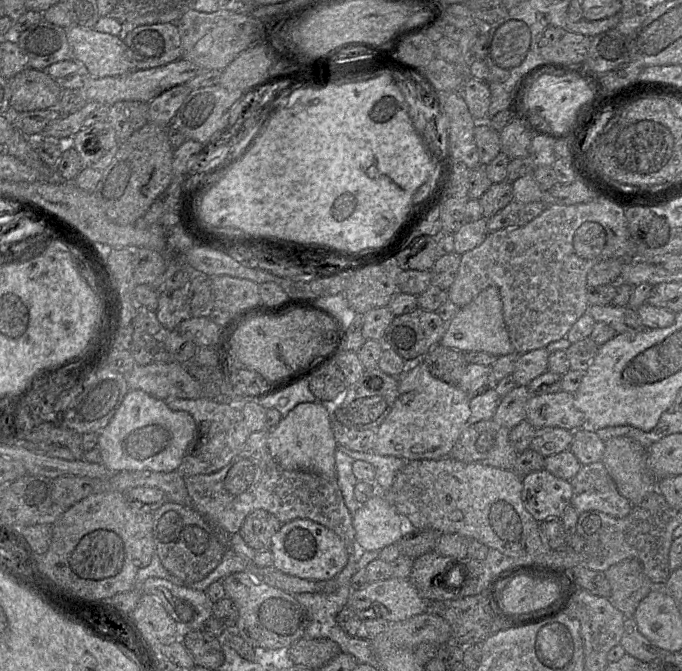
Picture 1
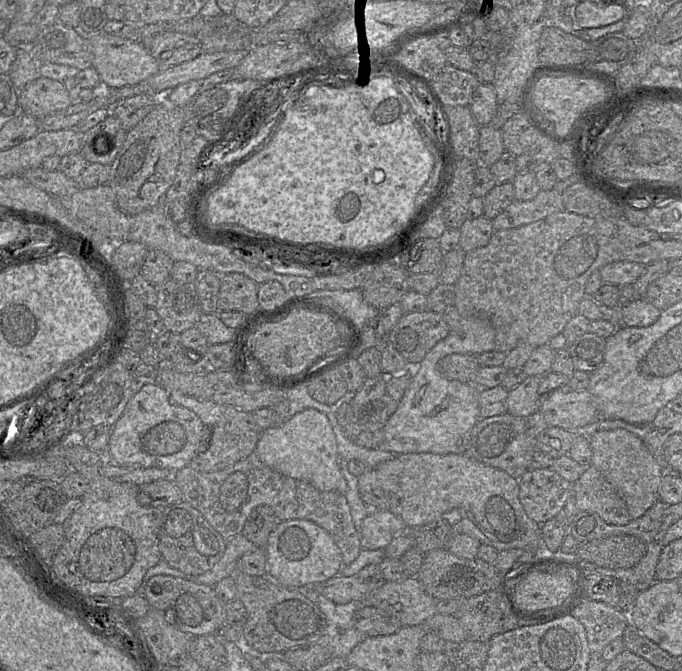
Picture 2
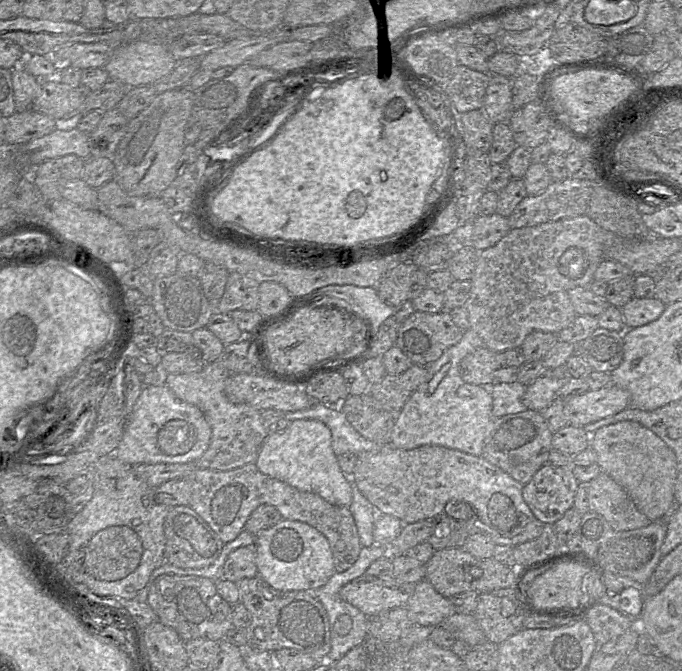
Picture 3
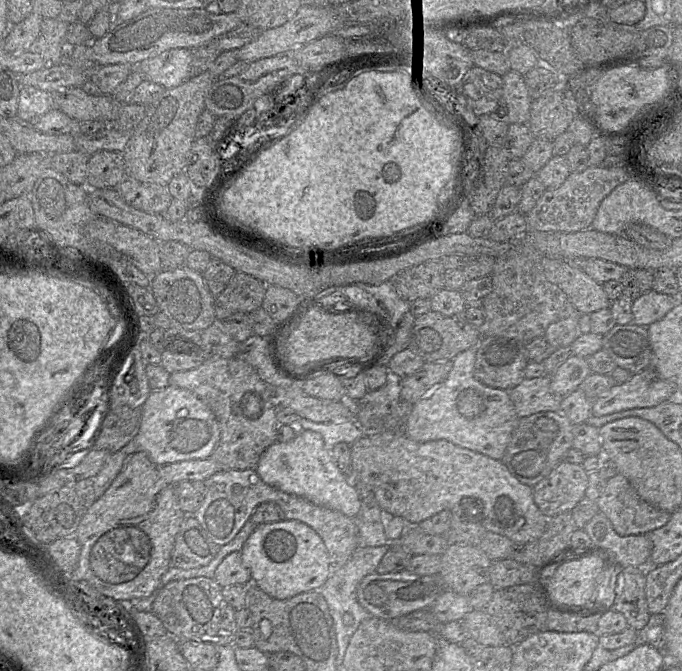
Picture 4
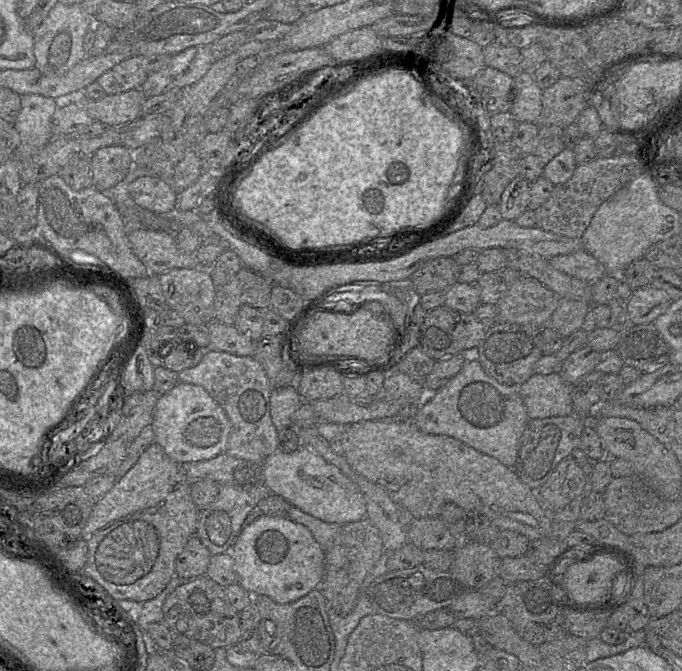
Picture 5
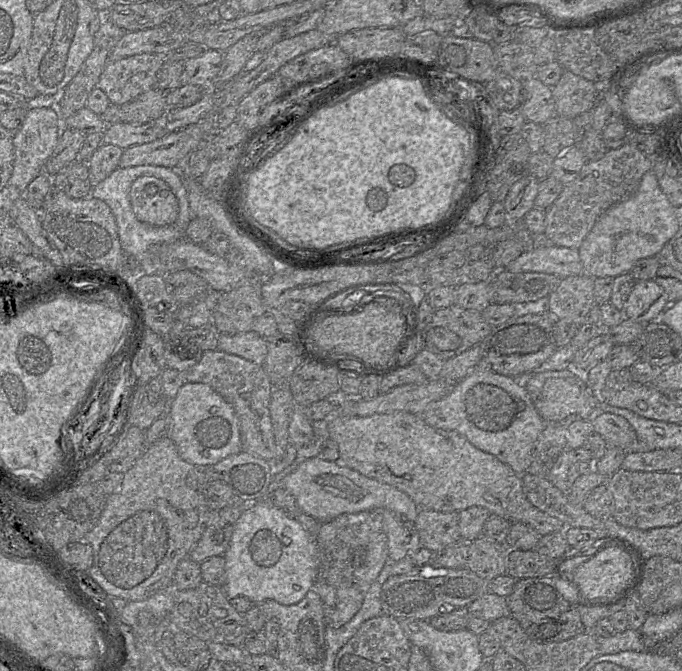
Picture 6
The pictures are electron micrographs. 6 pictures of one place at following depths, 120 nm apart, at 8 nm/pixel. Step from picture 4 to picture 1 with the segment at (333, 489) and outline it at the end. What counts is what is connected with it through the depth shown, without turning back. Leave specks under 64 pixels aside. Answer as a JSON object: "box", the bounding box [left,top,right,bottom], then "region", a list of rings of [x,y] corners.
{"box":[268,402,336,478],"region":[[[305,402],[294,407],[287,416],[269,430],[268,449],[276,463],[285,470],[307,471],[323,478],[336,478],[335,440],[326,403]]]}

